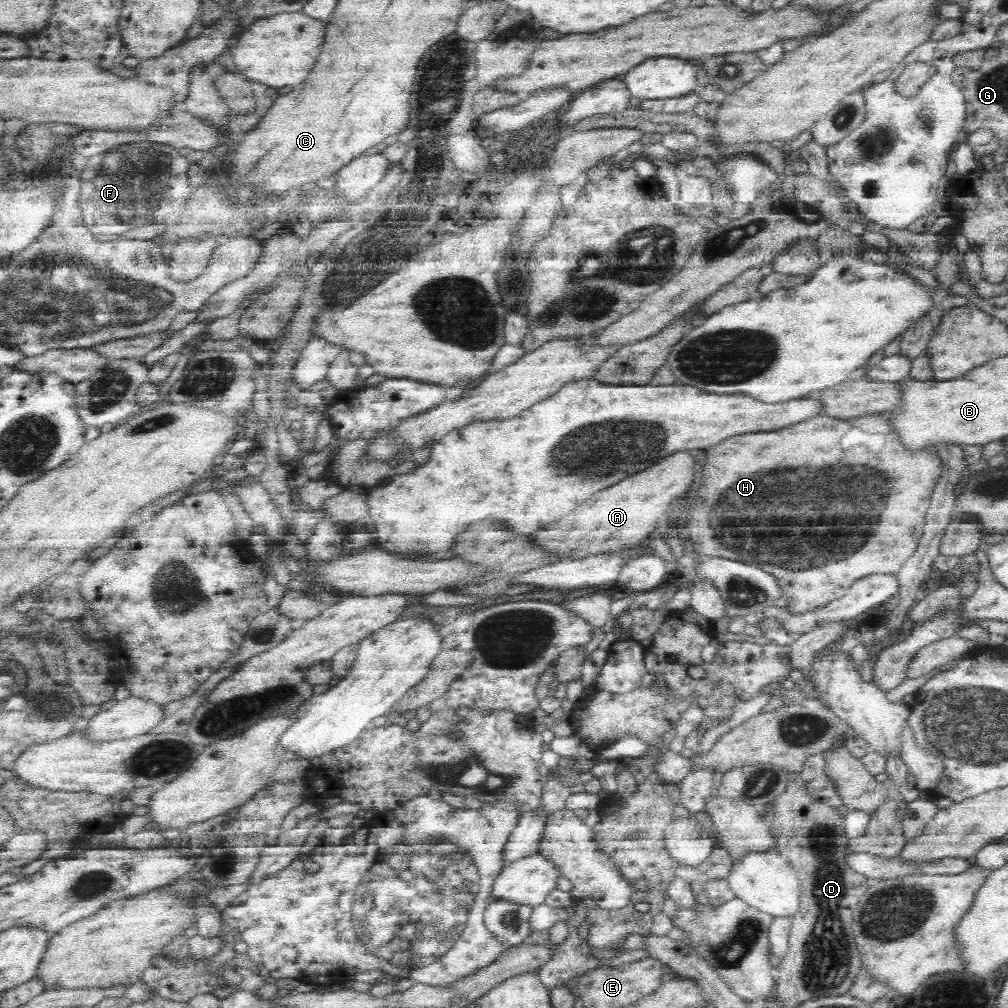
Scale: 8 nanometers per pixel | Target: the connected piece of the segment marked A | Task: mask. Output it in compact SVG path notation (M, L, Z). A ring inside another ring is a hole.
M678 450L670 456L664 456L650 468L596 492L596 496L588 498L568 516L556 520L556 524L550 524L546 530L540 530L536 540L557 554L566 554L564 550L572 550L572 556L586 556L600 550L620 550L626 544L638 544L656 526L656 520L666 510L666 506L676 496L689 493L690 486L694 484L694 466L696 460L691 450Z

